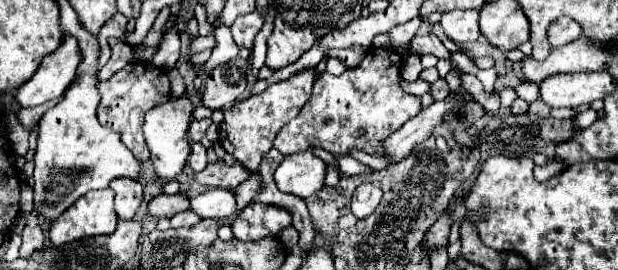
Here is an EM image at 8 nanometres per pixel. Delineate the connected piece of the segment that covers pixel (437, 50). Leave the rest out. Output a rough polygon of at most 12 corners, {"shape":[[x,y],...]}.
{"shape":[[434,34],[414,36],[406,54],[450,60],[452,52]]}

